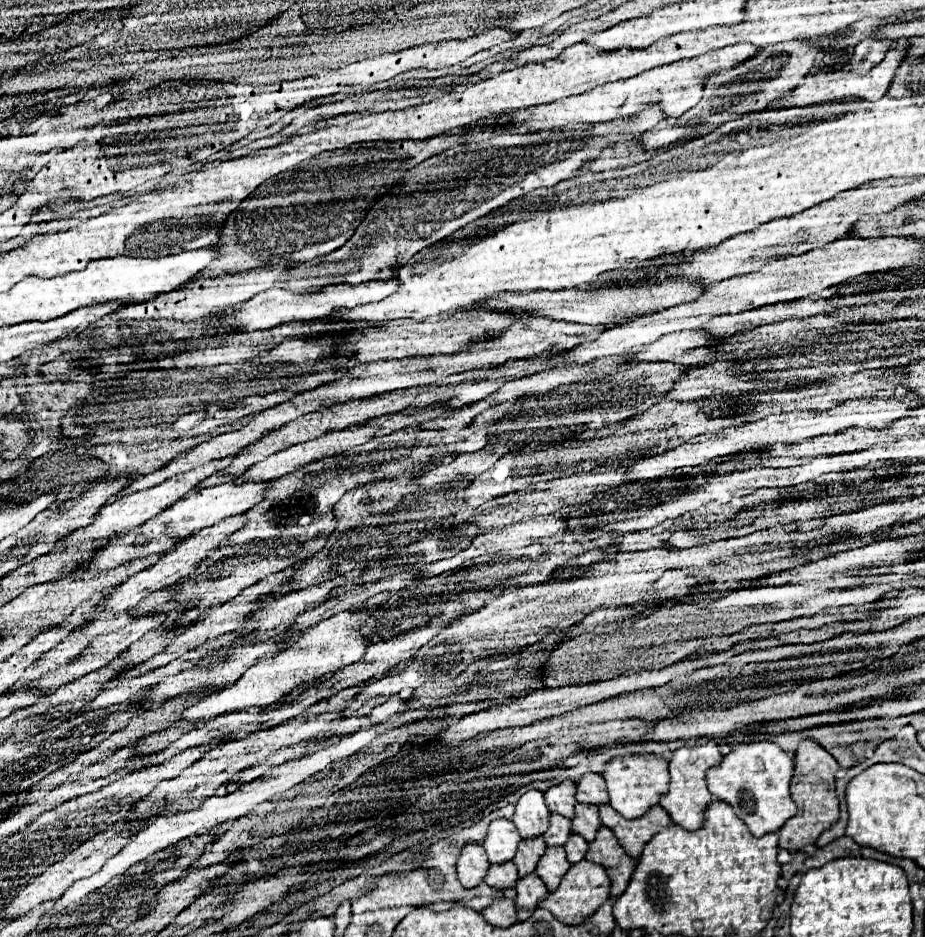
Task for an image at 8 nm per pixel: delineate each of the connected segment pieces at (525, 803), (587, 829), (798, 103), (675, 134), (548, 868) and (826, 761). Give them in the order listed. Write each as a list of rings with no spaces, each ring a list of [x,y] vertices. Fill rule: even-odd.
[[[527,790],[515,804],[513,824],[521,838],[533,838],[547,830],[549,810],[545,806],[543,794],[539,790]]]
[[[577,802],[575,804],[575,818],[571,820],[573,832],[581,834],[587,842],[591,842],[595,838],[595,832],[599,826],[601,826],[601,820],[599,820],[597,806],[587,806],[587,804]]]
[[[895,40],[895,46],[891,46],[891,50],[887,50],[885,58],[873,66],[867,74],[855,74],[855,70],[847,70],[843,72],[843,68],[839,66],[839,70],[819,70],[815,68],[815,72],[809,72],[805,76],[805,82],[799,84],[797,88],[791,90],[791,94],[783,94],[781,98],[777,98],[773,102],[773,108],[805,108],[809,104],[825,104],[837,98],[847,98],[847,96],[855,96],[855,98],[867,98],[867,100],[881,100],[885,96],[885,92],[889,90],[891,80],[895,78],[905,54],[907,54],[907,46],[909,40]]]
[[[661,120],[657,126],[653,126],[651,130],[647,130],[641,136],[639,142],[645,148],[659,148],[659,146],[667,146],[667,144],[673,144],[673,142],[679,142],[679,140],[689,140],[689,138],[695,138],[695,136],[699,136],[699,134],[693,132],[691,128],[673,126],[671,122]]]
[[[547,846],[547,854],[543,854],[543,858],[539,858],[539,866],[537,866],[537,874],[539,878],[545,882],[547,890],[555,890],[561,882],[561,876],[569,870],[569,862],[565,858],[565,850],[563,846]]]
[[[801,740],[797,754],[795,754],[795,770],[791,778],[791,798],[797,804],[795,818],[789,818],[783,824],[783,830],[779,834],[779,848],[785,848],[789,852],[803,850],[807,844],[813,844],[817,836],[827,830],[837,818],[839,818],[839,800],[835,794],[835,772],[839,764],[837,760],[827,754],[815,740]]]

